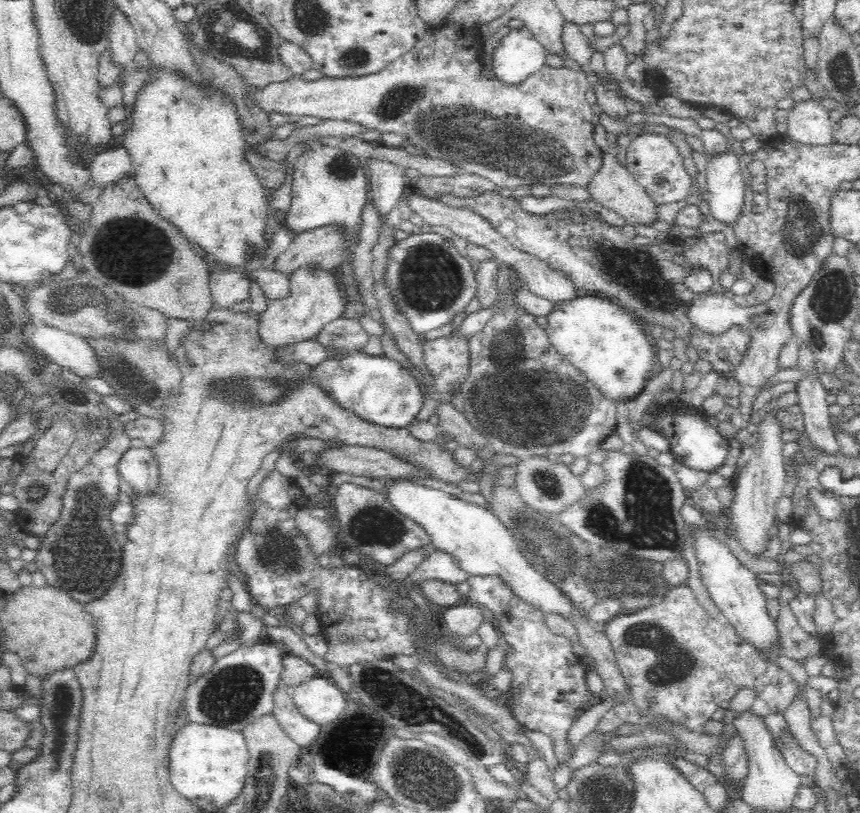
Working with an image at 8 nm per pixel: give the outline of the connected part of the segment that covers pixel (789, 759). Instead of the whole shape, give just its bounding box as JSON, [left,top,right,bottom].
[775,729,817,777]

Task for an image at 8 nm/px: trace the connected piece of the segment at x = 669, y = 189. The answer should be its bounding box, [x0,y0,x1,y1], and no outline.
[626,133,694,205]

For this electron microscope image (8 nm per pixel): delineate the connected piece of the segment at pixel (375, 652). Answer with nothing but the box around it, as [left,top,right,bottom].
[232,469,419,668]

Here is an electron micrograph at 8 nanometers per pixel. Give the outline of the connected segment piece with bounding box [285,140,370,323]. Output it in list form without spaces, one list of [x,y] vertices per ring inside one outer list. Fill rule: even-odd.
[[[316,140],[308,142],[308,150],[300,155],[293,162],[293,185],[291,191],[292,206],[286,213],[285,221],[290,229],[293,229],[296,234],[307,231],[318,230],[318,228],[333,228],[334,232],[341,236],[342,244],[345,248],[342,249],[342,260],[333,270],[334,279],[337,280],[339,290],[341,290],[344,304],[342,308],[342,317],[346,320],[359,323],[364,316],[370,316],[368,306],[364,304],[367,301],[368,290],[364,289],[363,278],[360,278],[356,273],[356,250],[360,246],[360,236],[364,230],[364,208],[368,206],[369,182],[364,177],[363,162],[357,159],[354,155],[347,152],[336,150],[334,148],[322,146],[316,143]]]

